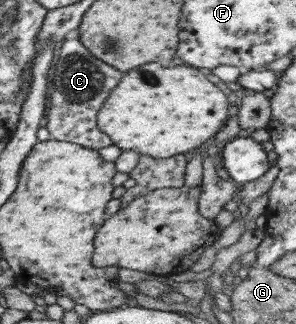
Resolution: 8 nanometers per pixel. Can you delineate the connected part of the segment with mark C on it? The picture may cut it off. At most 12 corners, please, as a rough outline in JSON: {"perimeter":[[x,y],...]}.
{"perimeter":[[63,41],[49,95],[51,140],[114,144],[96,117],[121,71]]}

